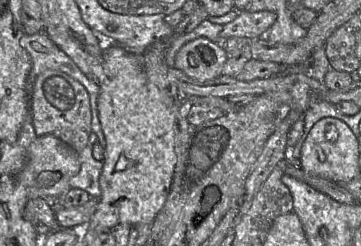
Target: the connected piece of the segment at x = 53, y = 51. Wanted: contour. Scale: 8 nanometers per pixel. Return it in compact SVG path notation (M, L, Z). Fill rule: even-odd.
M44 31L33 35L24 34L20 43L32 59L32 69L26 82L26 90L30 95L30 99L37 77L46 70L60 70L79 81L90 97L92 131L98 136L99 143L106 151L106 139L98 113L98 96L100 93L98 83L84 74L75 62Z

